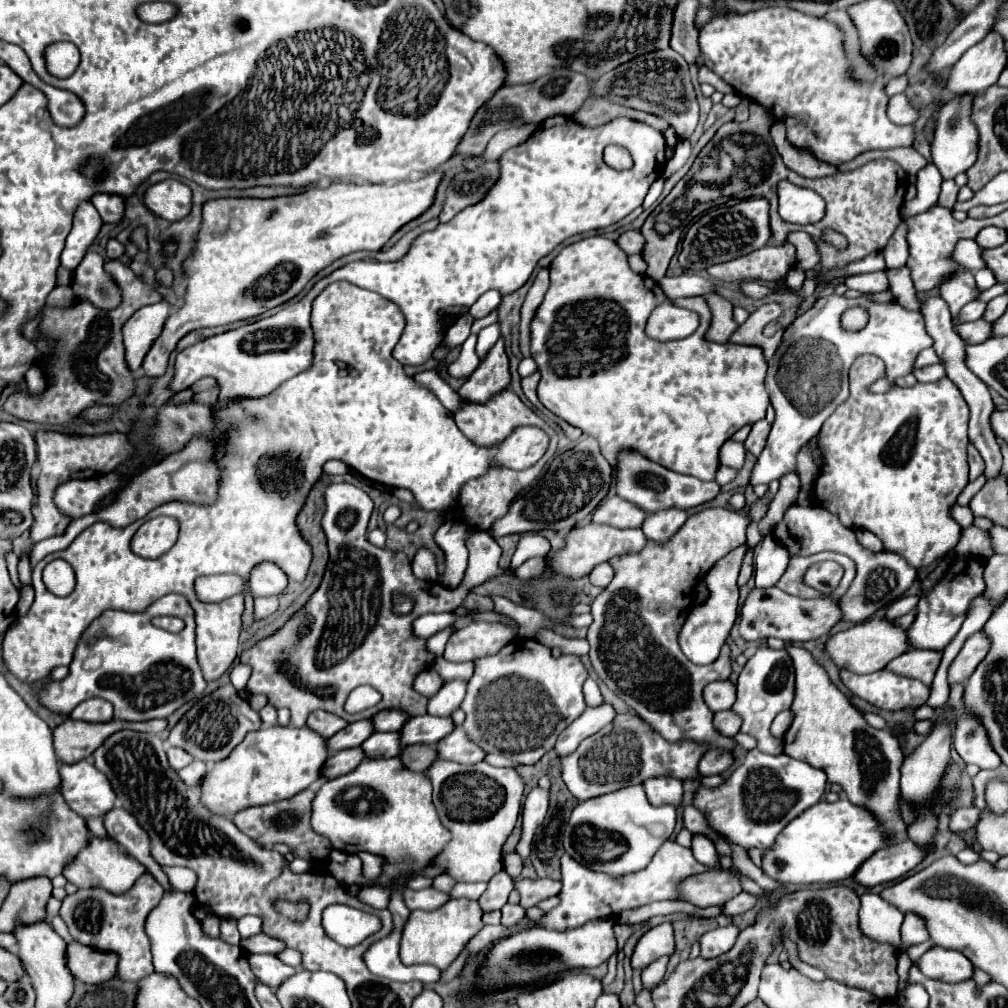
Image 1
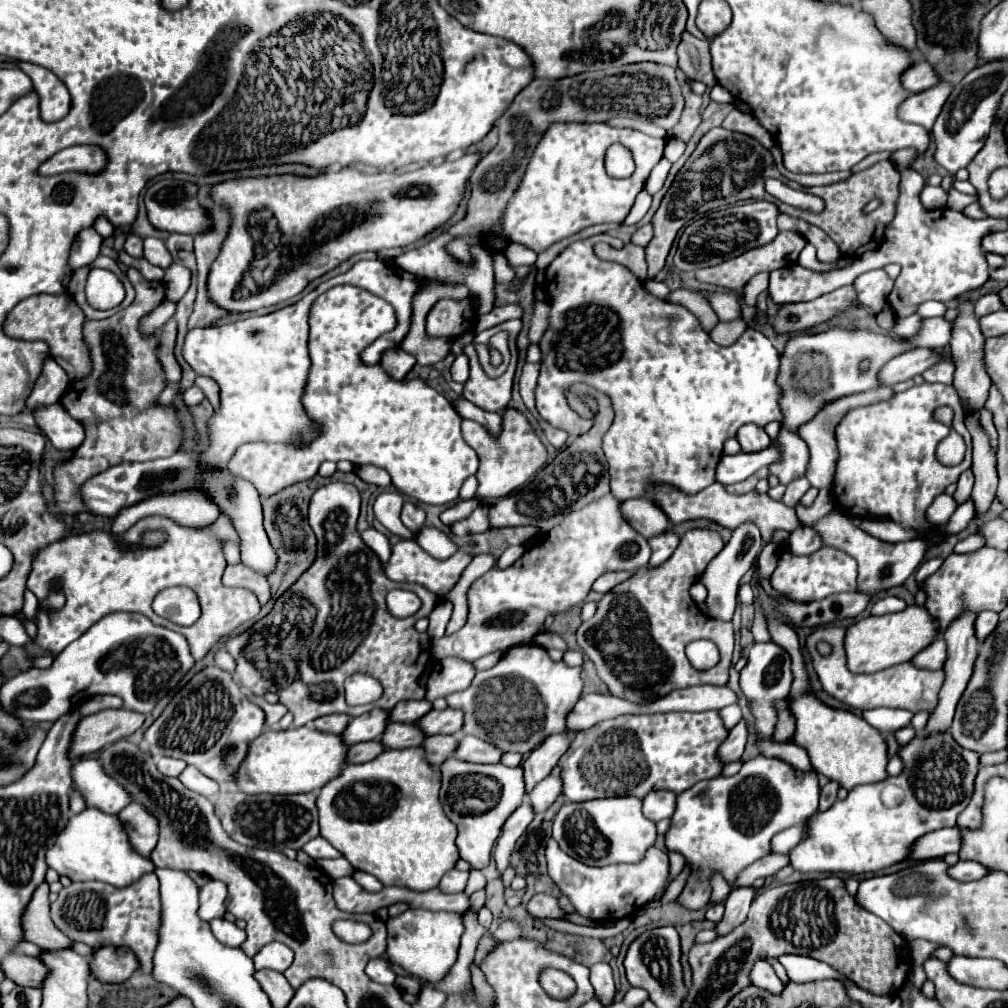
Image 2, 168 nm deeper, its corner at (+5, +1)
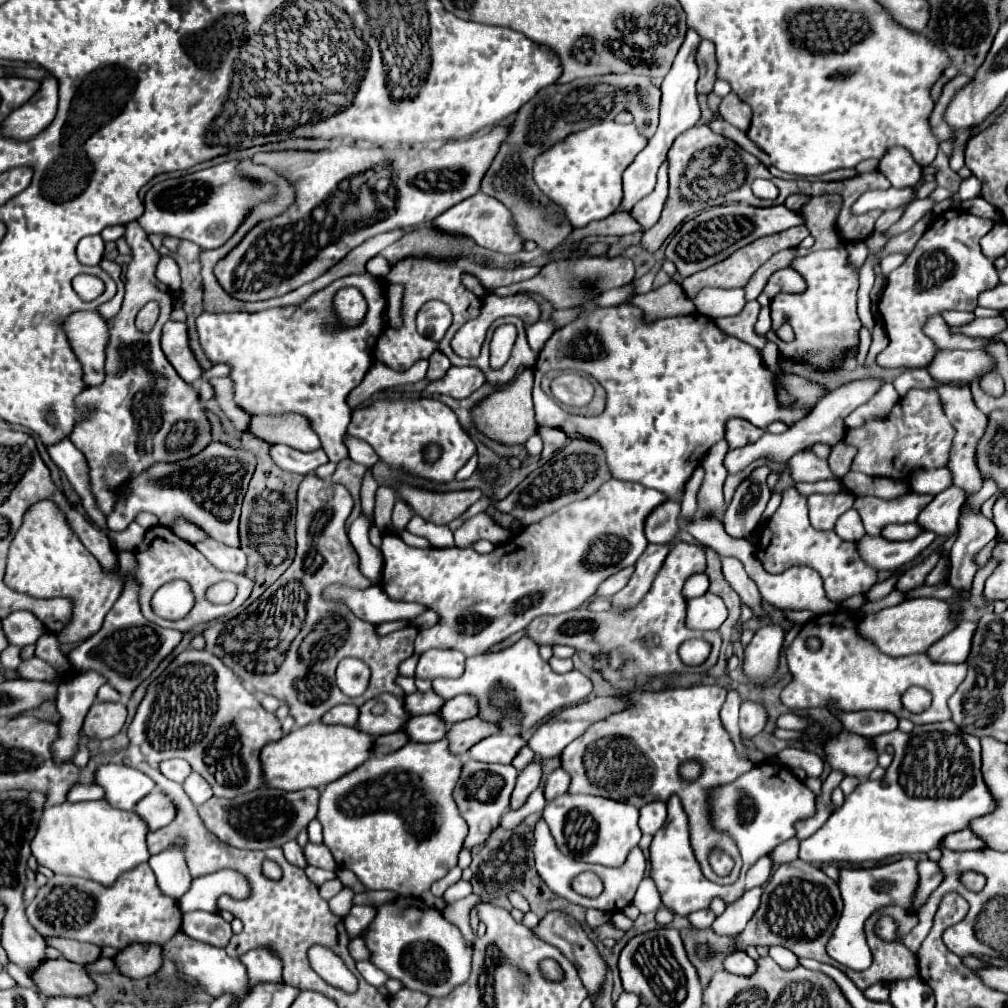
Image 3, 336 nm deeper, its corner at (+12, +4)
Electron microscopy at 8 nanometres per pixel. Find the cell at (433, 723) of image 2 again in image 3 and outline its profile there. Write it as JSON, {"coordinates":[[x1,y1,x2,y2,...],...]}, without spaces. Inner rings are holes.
{"coordinates":[[460,694,456,698,446,700,446,704,440,710,440,716,448,722,448,724,456,724,468,718,474,718,478,714,476,708,476,698,468,696,468,694]]}

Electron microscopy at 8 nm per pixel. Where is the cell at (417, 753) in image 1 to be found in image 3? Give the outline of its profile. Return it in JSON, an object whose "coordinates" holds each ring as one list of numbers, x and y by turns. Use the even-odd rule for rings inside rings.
{"coordinates":[[476,716,476,718,452,724,446,738,450,742,450,750,458,756,464,756,464,754,468,754,468,748,472,748,474,744,478,744,480,740,484,740,496,732,500,732,500,728,496,728,496,724,488,724,486,720,480,720]]}

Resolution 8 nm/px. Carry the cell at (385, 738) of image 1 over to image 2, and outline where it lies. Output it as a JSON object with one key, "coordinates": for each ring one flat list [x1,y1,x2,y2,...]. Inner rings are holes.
{"coordinates":[[389,723,387,731,379,737,379,743,385,749,409,749,409,747,419,747,423,743,425,735,417,725,407,725,407,723]]}

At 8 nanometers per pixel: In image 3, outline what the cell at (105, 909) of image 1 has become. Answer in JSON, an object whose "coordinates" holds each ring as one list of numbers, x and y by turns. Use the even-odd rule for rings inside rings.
{"coordinates":[[146,862,122,874,108,888,86,878,52,876,26,906,26,916,44,938,72,938,100,948,114,946,118,950,130,944,166,944,180,932,182,924,178,902,160,892,154,872]]}

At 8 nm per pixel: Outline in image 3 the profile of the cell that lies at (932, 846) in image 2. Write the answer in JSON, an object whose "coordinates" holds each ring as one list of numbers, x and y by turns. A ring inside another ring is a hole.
{"coordinates":[[970,828,954,832,954,834,948,834,944,838,942,846,950,848,950,850,980,850,980,848,986,848,984,840,980,840]]}

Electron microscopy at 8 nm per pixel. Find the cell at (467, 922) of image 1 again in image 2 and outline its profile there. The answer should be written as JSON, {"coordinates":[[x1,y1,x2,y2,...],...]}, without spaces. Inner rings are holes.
{"coordinates":[[407,909,397,917,387,919,387,957,405,969,411,975,417,975,427,981,439,981,457,961,459,941,465,931,463,913,447,911,425,911,425,909]]}

